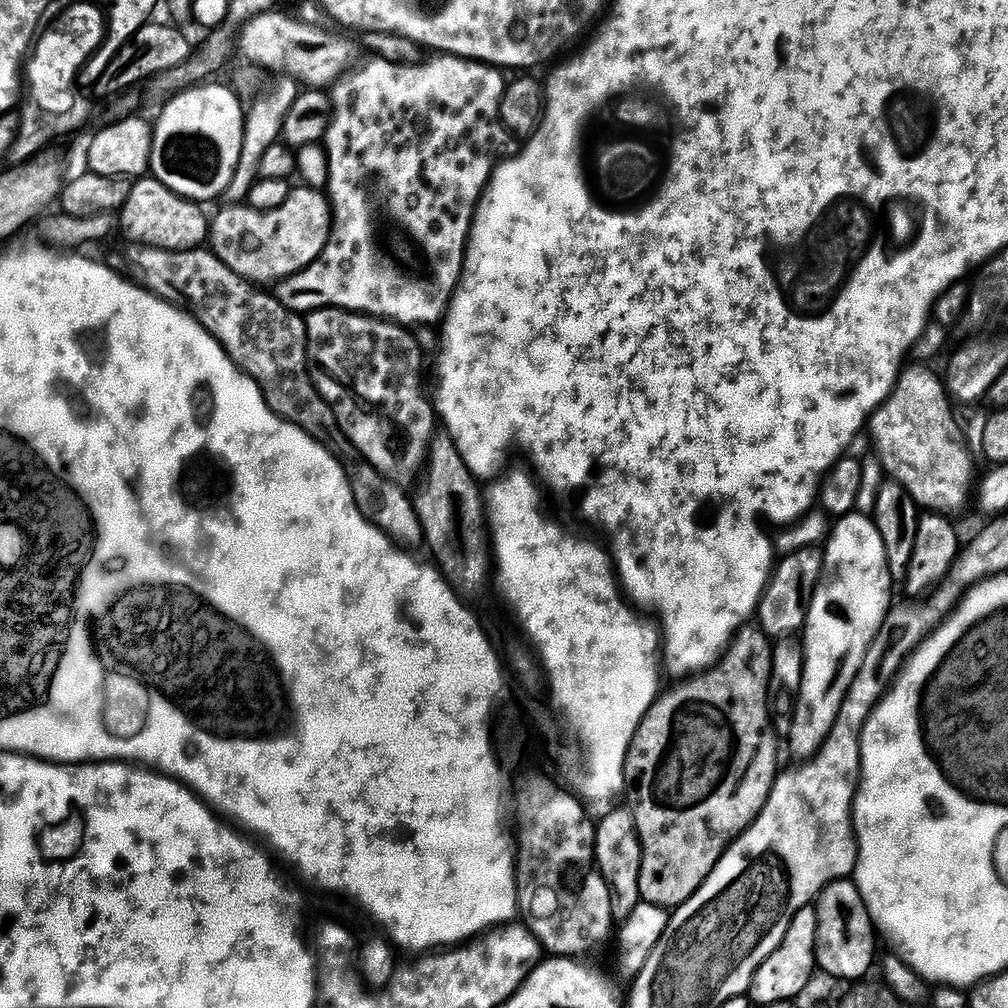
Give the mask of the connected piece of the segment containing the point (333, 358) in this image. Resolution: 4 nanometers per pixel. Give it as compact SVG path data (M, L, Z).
M317 308L315 312L311 313L307 317L306 323L308 325L308 358L311 361L313 358L318 358L318 362L322 362L322 366L326 366L326 370L332 370L333 381L337 378L342 378L342 386L351 386L351 384L356 384L356 394L362 398L360 404L364 400L368 400L370 404L382 404L386 400L390 400L392 408L390 410L398 410L400 408L408 408L408 412L412 412L412 408L424 408L425 402L429 400L426 392L420 389L420 344L411 336L409 329L407 327L393 324L390 320L381 320L375 316L366 316L358 312L348 312L344 308Z

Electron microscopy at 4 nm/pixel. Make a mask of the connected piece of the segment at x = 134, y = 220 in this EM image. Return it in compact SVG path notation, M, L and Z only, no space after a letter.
M140 178L133 183L130 198L126 198L118 217L122 232L124 230L131 241L177 252L199 248L209 239L210 216L200 208L203 207L197 201L170 191L161 180Z

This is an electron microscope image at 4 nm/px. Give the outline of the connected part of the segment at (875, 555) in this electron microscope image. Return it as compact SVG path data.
M847 514L839 517L831 525L827 537L828 548L823 549L823 571L815 585L816 593L811 593L807 605L807 621L802 629L804 644L803 676L794 700L794 711L791 713L792 729L788 732L788 744L800 755L800 758L810 758L824 744L830 734L834 722L838 718L838 710L866 658L874 641L881 635L880 627L888 616L888 607L892 604L891 572L888 569L887 550L883 545L882 536L875 523L864 514Z

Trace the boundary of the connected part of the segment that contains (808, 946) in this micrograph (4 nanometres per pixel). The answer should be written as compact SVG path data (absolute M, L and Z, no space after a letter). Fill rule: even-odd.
M807 906L798 910L790 922L790 930L786 930L786 938L782 938L782 946L758 966L750 989L750 999L753 1005L784 1004L795 1001L802 990L808 989L808 984L818 972L816 962L816 935L818 934L818 914L815 907Z

